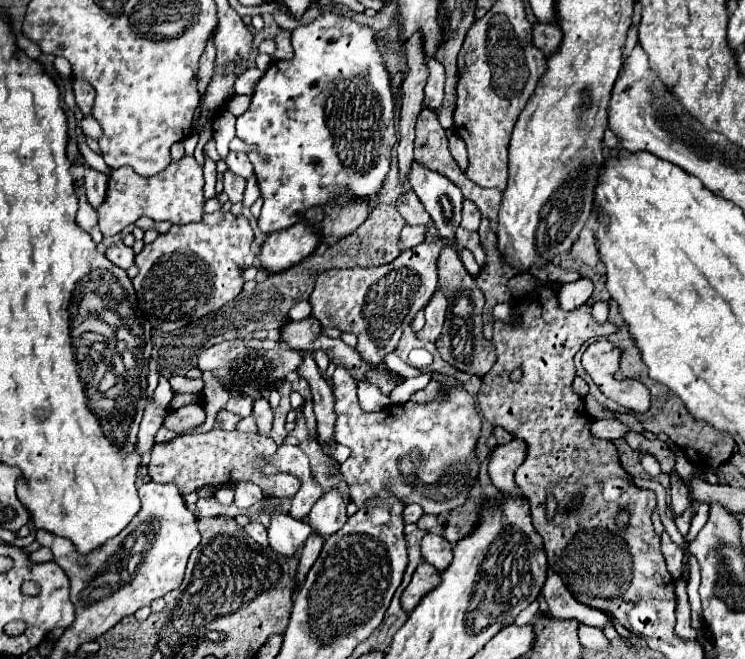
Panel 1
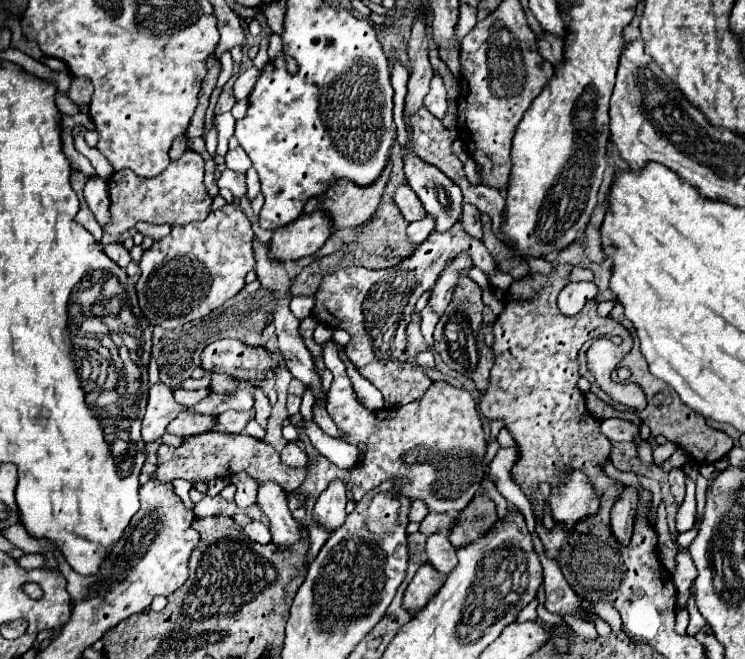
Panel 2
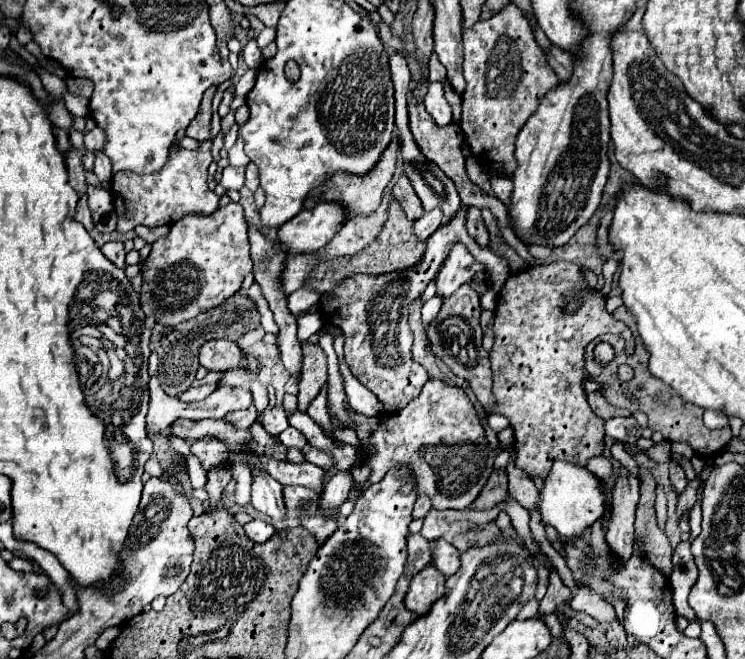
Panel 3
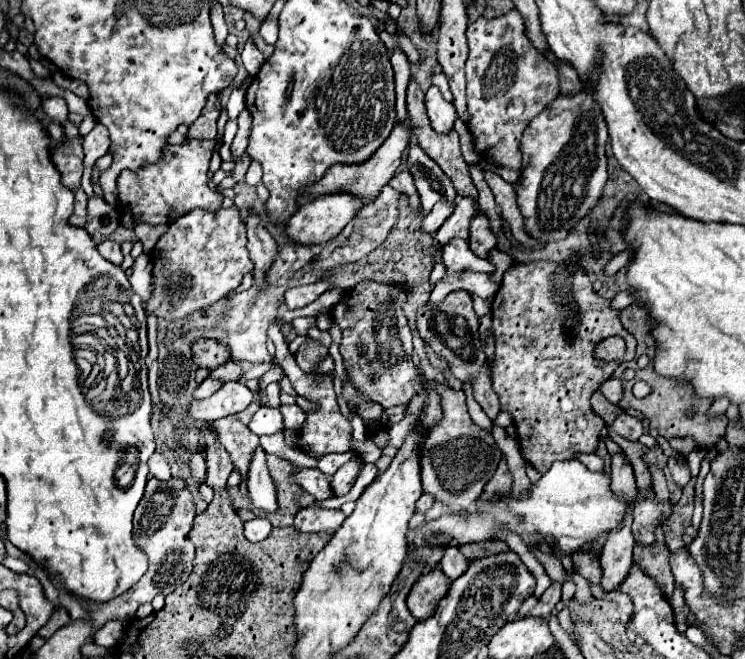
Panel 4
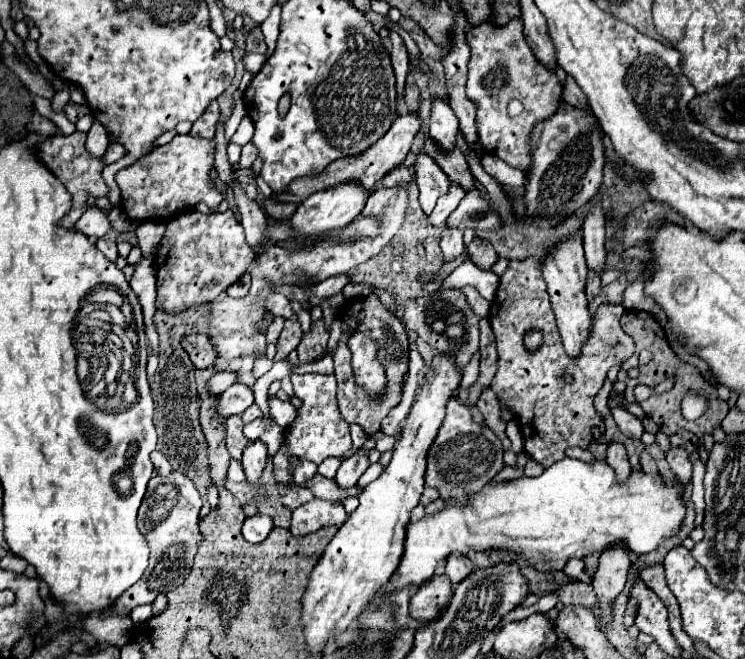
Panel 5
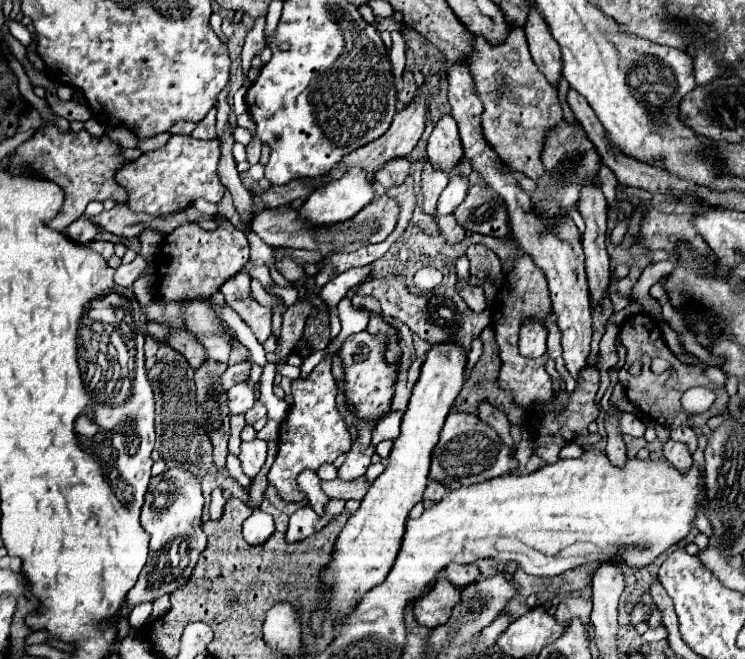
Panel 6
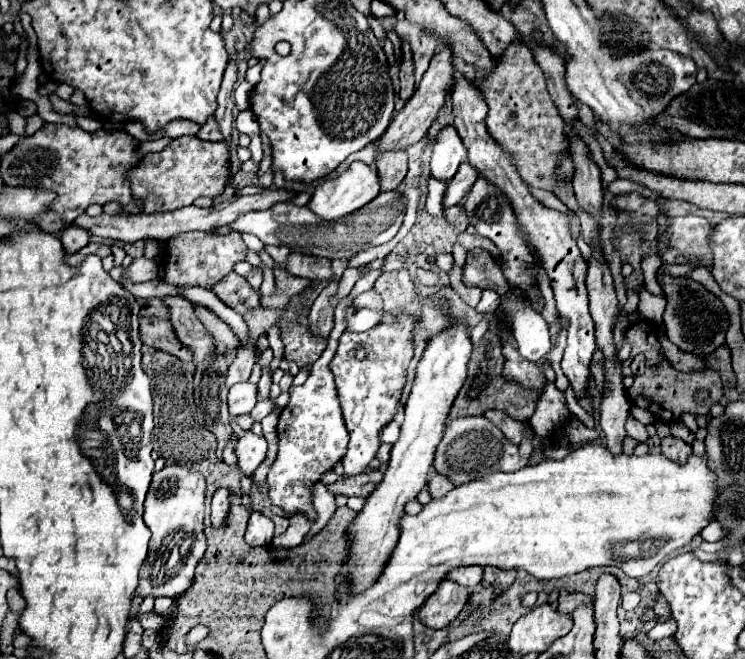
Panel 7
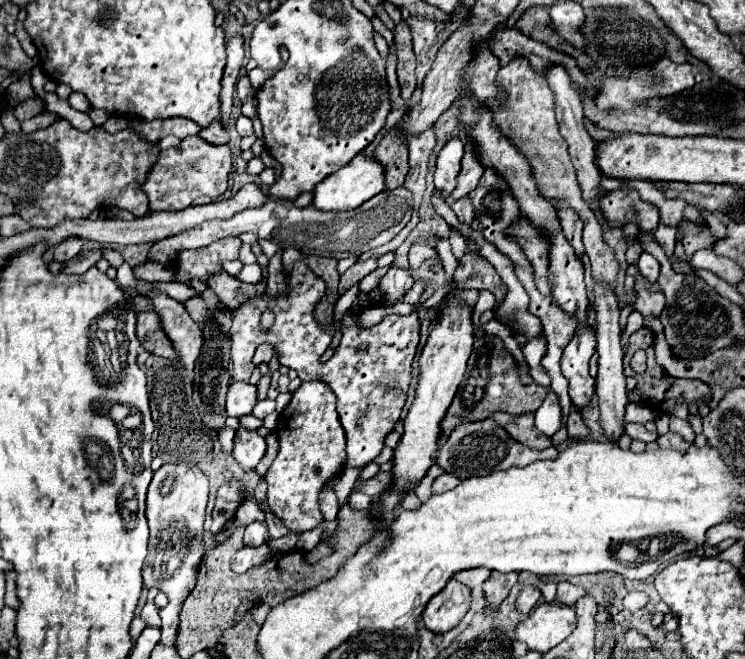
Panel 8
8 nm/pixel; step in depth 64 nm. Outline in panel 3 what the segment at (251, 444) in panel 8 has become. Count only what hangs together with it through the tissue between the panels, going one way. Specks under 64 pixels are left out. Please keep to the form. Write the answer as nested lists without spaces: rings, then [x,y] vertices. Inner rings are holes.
[[[268,474],[254,476],[252,484],[252,506],[270,516],[272,520],[286,520],[286,506],[284,506],[284,494],[282,484],[270,478]]]

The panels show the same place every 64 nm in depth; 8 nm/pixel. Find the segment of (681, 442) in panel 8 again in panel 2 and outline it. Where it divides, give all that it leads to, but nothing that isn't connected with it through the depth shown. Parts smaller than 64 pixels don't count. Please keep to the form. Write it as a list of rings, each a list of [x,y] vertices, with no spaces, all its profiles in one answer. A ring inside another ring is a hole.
[[[672,468],[670,470],[670,486],[672,486],[672,494],[678,506],[682,506],[684,502],[684,492],[686,492],[686,484],[684,484],[684,472],[680,468]]]

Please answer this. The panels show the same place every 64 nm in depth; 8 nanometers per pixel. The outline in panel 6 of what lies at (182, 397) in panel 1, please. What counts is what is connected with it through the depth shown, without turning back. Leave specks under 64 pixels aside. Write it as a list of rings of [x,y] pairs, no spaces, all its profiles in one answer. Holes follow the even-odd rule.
[[[242,362],[242,364],[236,364],[236,366],[228,366],[228,370],[220,376],[220,386],[224,390],[232,388],[234,384],[238,382],[244,382],[250,374],[250,362]]]

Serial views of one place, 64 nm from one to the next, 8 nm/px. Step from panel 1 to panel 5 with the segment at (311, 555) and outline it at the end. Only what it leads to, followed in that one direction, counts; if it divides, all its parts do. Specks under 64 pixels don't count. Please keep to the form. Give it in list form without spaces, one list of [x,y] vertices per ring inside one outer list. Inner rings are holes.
[[[312,500],[300,508],[294,510],[292,514],[292,534],[308,534],[316,532],[324,526],[340,526],[346,520],[346,512],[342,504],[334,502],[322,502],[322,500]]]

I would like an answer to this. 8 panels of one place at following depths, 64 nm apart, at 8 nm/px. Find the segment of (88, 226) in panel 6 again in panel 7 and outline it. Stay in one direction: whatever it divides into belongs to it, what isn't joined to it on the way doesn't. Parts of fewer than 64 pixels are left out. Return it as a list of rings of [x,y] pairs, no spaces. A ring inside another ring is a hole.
[[[72,224],[62,232],[60,240],[64,244],[64,250],[68,250],[68,254],[74,254],[90,242],[90,232],[86,228],[78,228],[78,226]]]

